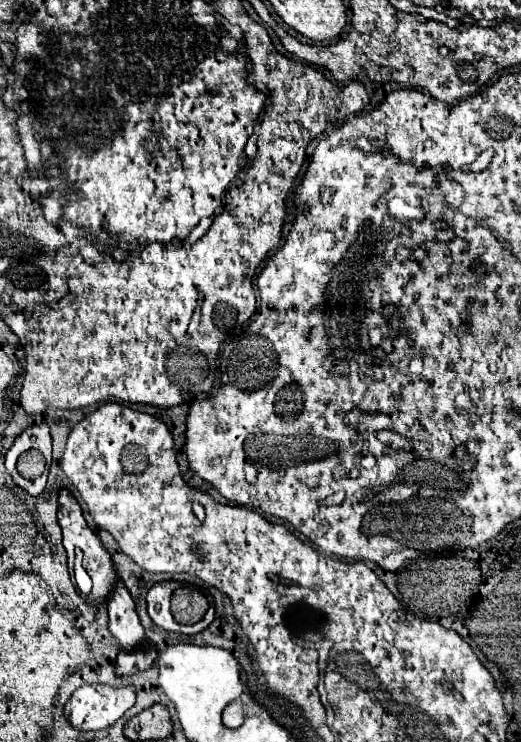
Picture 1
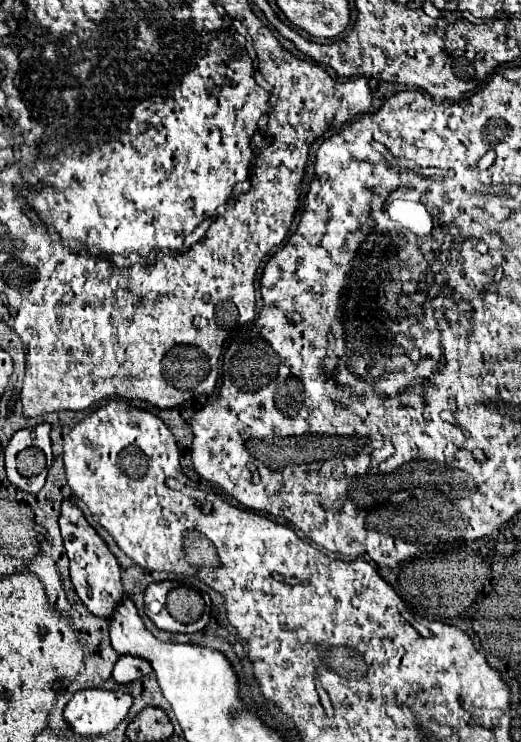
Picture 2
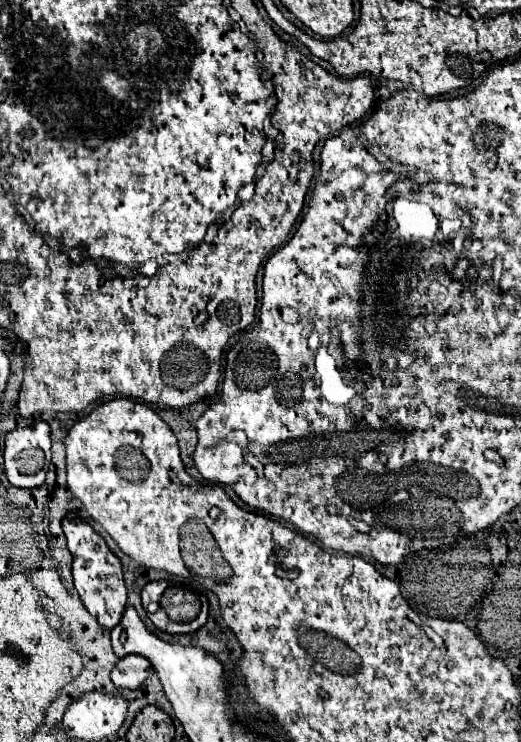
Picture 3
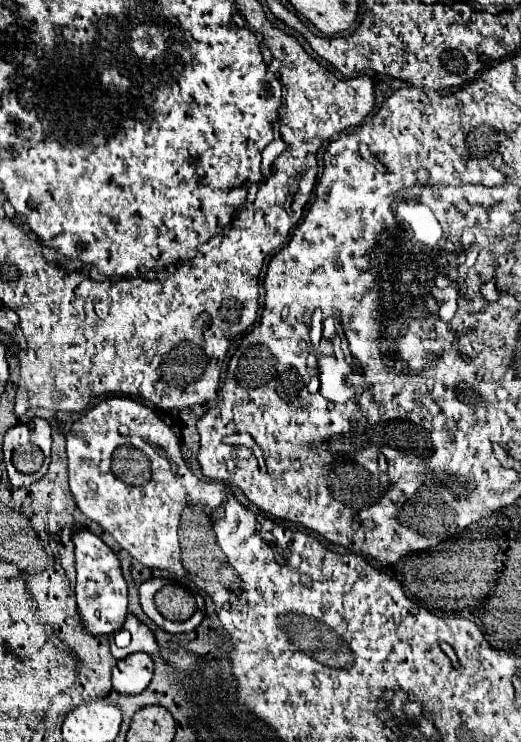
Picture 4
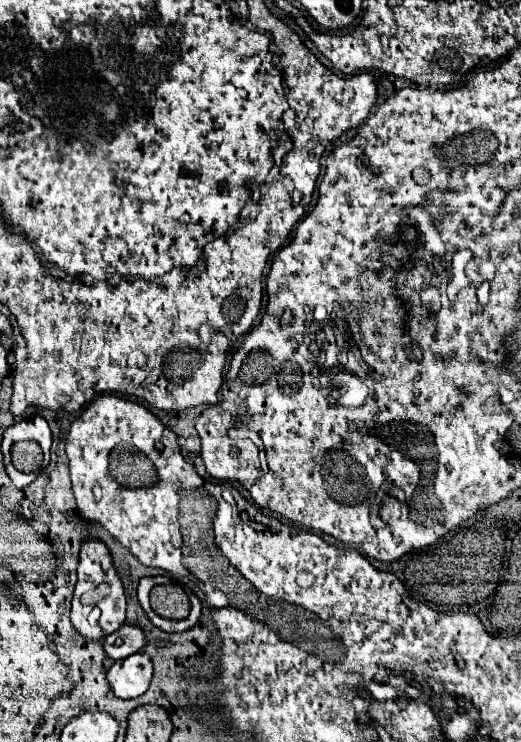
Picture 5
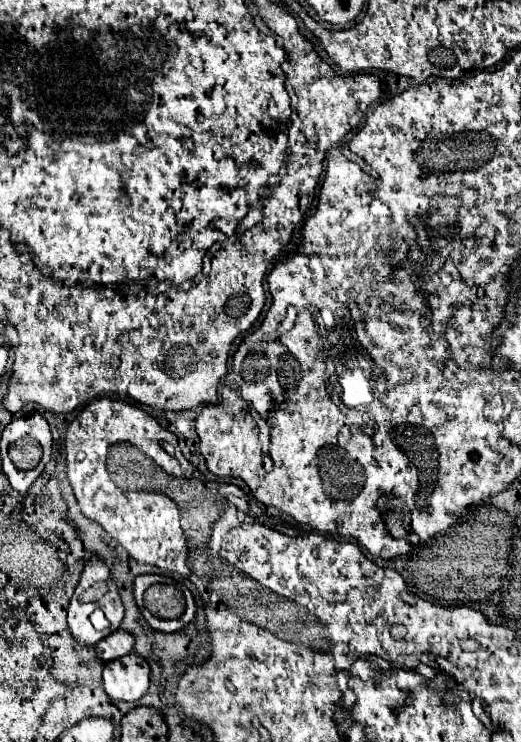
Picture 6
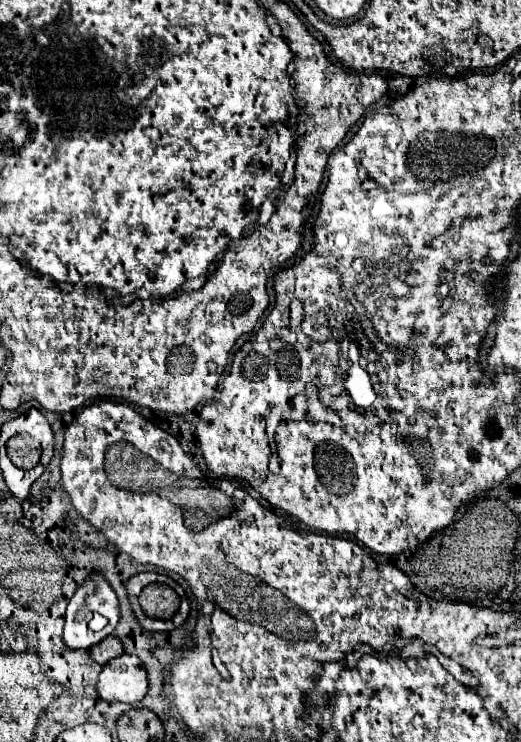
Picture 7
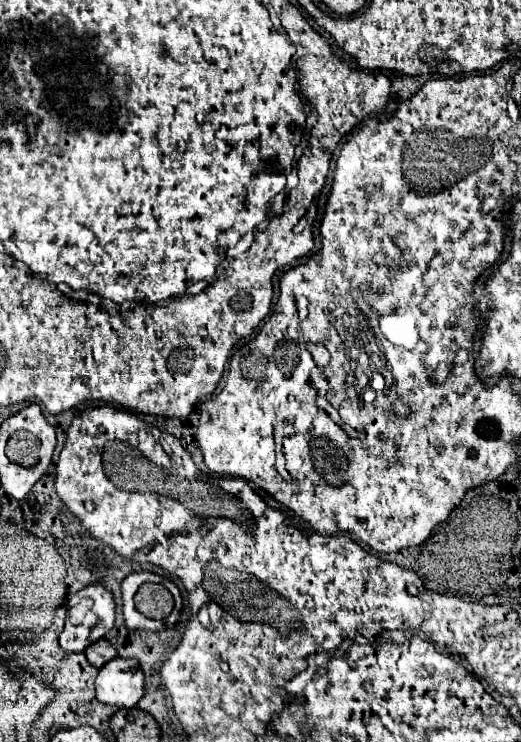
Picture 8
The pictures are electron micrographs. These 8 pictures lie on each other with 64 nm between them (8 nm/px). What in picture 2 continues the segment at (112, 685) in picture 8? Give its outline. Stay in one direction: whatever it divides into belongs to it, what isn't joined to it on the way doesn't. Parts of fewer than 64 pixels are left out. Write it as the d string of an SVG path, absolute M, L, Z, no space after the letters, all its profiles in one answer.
M120 656L114 666L112 678L118 684L130 684L132 680L138 680L140 676L150 674L150 672L152 672L152 668L146 660L138 658L138 656Z

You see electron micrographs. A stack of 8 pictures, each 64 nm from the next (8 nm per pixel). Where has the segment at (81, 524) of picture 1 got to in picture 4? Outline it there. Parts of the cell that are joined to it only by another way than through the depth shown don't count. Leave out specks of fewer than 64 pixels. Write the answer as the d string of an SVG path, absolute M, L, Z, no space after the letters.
M78 530L72 536L72 540L76 546L76 574L80 578L76 580L76 604L78 604L82 626L92 636L118 632L128 616L126 582L120 572L120 562L116 554L98 536L86 530Z

